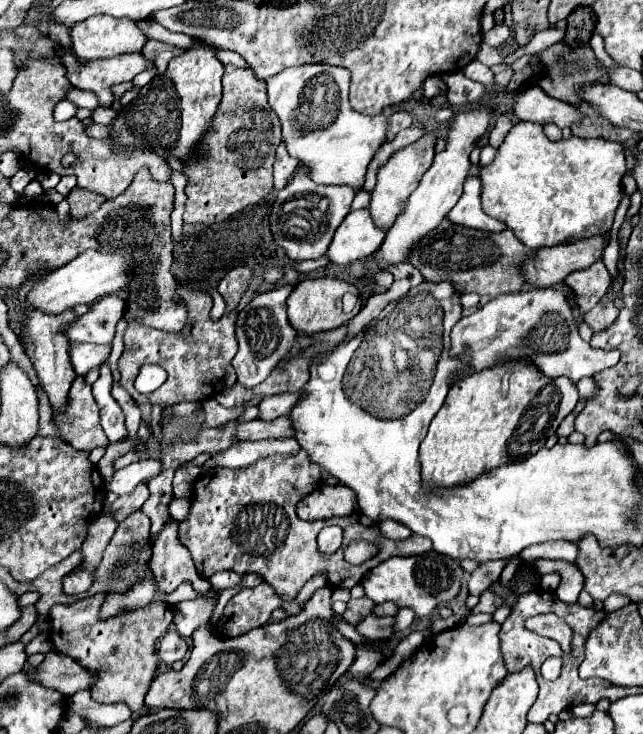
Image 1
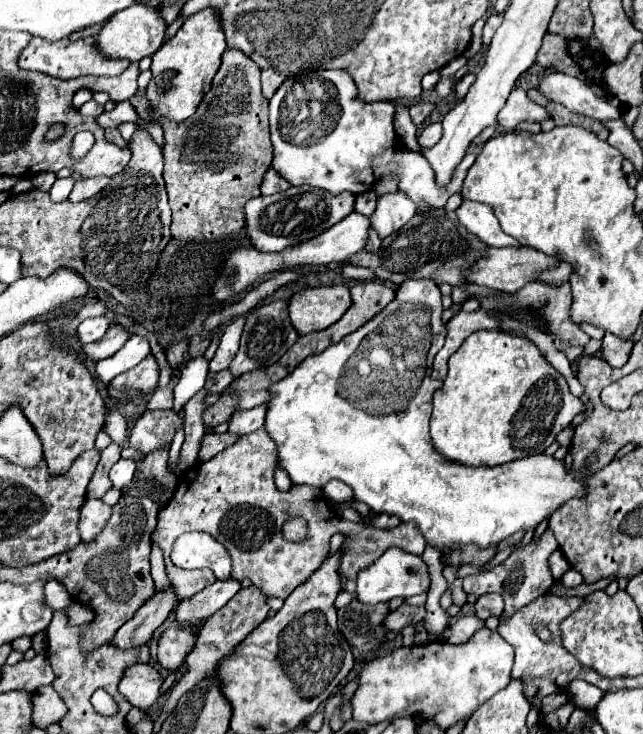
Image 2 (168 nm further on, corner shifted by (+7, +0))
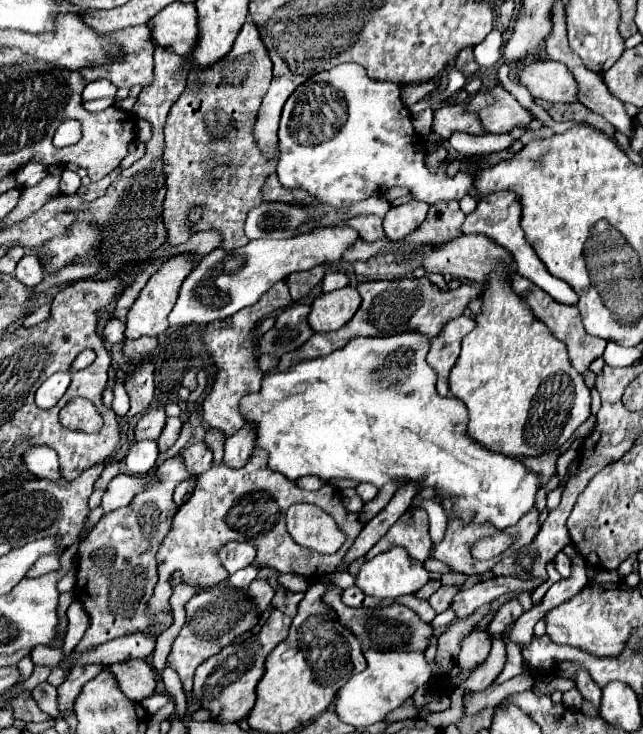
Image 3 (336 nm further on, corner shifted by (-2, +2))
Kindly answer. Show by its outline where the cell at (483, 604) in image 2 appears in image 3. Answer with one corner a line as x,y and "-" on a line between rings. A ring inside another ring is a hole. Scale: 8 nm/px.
510,600
508,604
504,604
504,606
496,612
494,620
492,620
490,626
488,626
490,634
504,634
504,630
522,616
522,612
524,612
524,610
522,610
522,606
520,606
518,600

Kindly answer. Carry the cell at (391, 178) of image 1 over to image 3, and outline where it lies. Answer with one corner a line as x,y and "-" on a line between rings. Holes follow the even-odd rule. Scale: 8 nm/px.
420,200
394,206
384,218
384,232
392,240
402,240
408,234
412,234
416,226
424,222
426,214
428,214
428,204

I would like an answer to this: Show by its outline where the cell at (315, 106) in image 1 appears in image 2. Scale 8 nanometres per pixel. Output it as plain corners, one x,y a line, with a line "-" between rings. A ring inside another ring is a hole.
315,70
305,76
287,78
277,88
275,96
269,100
271,142
275,148
273,168
285,180
289,180
291,186
313,186
313,188
329,190
331,194
341,194
345,190
353,192
353,194
361,194
361,192
371,190
373,182
377,178
381,178
383,174
399,174
399,188
405,190
415,204
425,202
431,208
443,208
447,198
461,190
465,174
467,174
469,166
475,162
477,152
469,152
463,158
463,162
455,170
453,180
449,182
447,188
437,188
433,170
427,164
425,156
421,156
417,152
407,152
399,146
395,128
393,128
393,118
395,118
395,106
391,102
365,104
365,102
357,100
355,82
351,80
351,76
345,70

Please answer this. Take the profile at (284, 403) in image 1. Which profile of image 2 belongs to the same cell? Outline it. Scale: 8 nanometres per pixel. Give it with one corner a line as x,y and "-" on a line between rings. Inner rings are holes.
267,404
255,406
251,410
235,412
233,418
231,418
231,424
229,424
229,432
239,434
239,436
251,434
251,432
255,432
255,430
259,430
263,426
265,414
267,414

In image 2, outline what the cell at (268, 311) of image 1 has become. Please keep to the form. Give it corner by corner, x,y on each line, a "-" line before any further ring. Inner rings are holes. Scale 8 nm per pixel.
273,300
269,304
253,308
251,312
245,314
245,328
243,328
243,334
241,334
241,346
239,346
239,352
235,354
235,358
229,366
231,374
235,378
239,378
239,376
253,372
257,368
275,364
295,344
297,338
299,338
299,334
289,322
285,300

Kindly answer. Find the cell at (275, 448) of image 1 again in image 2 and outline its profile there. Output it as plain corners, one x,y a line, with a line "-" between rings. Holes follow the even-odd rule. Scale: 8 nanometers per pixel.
277,465
275,469
274,481
276,486
283,491
289,490
289,488
291,488
292,486
292,482
289,478
289,475
279,465

